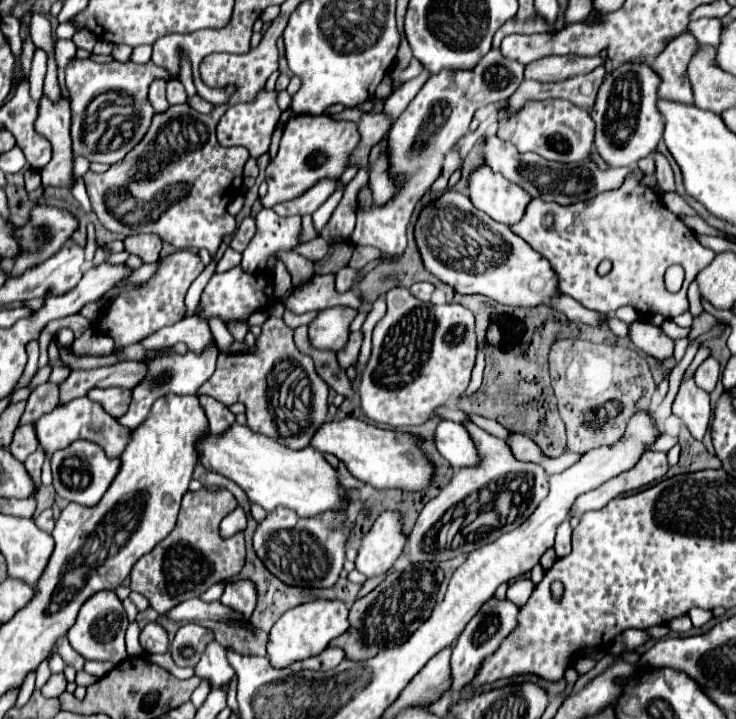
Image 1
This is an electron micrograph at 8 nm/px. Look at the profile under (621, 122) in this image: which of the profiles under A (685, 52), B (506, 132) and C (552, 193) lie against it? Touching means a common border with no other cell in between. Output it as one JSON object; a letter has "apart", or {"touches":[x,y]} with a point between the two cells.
{"A":{"touches":[657,75]},"B":{"touches":[594,130]},"C":{"touches":[621,166]}}

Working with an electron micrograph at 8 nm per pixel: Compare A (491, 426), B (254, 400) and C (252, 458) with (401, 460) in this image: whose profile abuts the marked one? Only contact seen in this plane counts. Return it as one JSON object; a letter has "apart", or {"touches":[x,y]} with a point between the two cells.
{"A":"apart","B":{"touches":[316,431]},"C":{"touches":[317,450]}}

